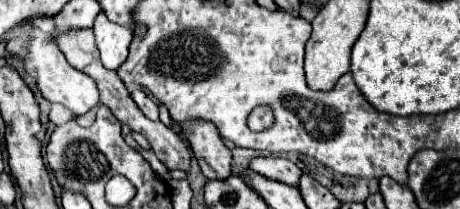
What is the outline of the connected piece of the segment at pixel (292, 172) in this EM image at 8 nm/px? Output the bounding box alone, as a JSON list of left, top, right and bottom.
[250,158,302,186]

